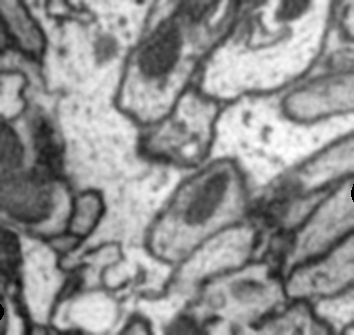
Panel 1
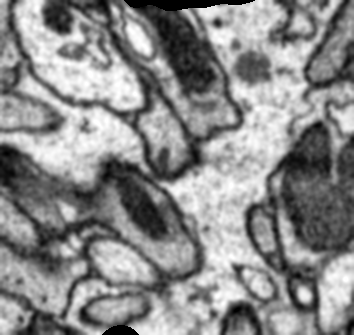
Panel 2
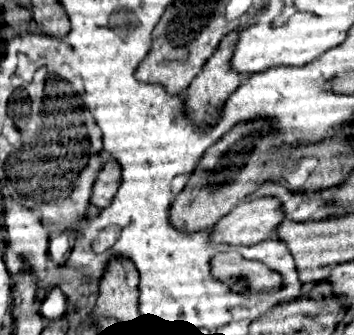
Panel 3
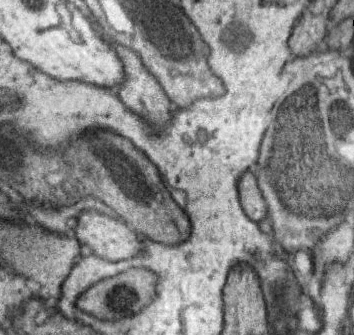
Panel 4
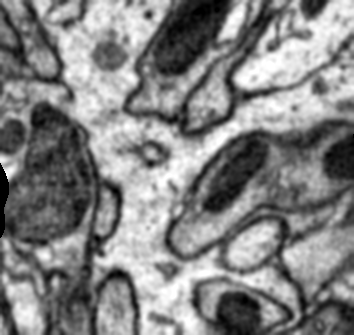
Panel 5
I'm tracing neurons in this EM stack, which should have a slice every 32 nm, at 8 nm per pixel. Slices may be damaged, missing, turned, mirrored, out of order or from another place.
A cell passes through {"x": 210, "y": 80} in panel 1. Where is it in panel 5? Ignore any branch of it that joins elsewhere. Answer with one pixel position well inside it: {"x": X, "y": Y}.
{"x": 327, "y": 14}

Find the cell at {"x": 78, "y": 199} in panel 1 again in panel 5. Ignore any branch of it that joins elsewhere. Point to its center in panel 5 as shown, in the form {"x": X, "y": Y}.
{"x": 106, "y": 215}

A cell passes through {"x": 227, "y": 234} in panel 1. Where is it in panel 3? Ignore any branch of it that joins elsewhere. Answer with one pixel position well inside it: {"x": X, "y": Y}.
{"x": 251, "y": 223}

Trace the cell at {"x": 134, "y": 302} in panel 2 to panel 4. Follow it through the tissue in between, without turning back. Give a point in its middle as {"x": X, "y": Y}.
{"x": 127, "y": 293}

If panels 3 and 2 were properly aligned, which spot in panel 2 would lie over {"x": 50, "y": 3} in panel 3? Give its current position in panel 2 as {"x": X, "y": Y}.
{"x": 327, "y": 52}

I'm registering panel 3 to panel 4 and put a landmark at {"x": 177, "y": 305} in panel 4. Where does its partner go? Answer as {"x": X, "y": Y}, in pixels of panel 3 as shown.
{"x": 185, "y": 289}

